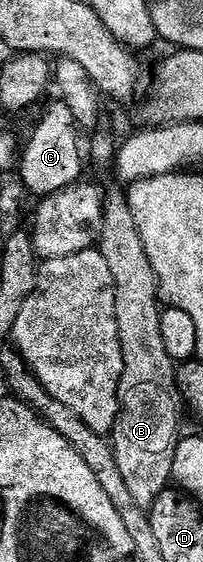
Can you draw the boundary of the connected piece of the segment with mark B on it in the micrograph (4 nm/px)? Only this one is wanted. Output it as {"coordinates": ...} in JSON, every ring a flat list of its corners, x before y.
{"coordinates":[[118,189,112,190,111,193,109,190,102,198,102,226,98,228,96,247,104,255,108,271,112,275,116,299,116,327,120,331,120,351,124,359,124,369,118,388,118,417,114,423,112,448,116,467,120,467,120,476,124,478,129,494,138,506,148,511,154,506,156,498,171,484,174,476,172,463,180,440,178,412,181,414,184,406,174,378,176,363,168,355,168,347,164,347,164,335,160,335,162,309,158,295,158,280,152,271,148,251,144,251,144,239,140,239,136,219,132,219,130,198,123,190,122,193]]}

